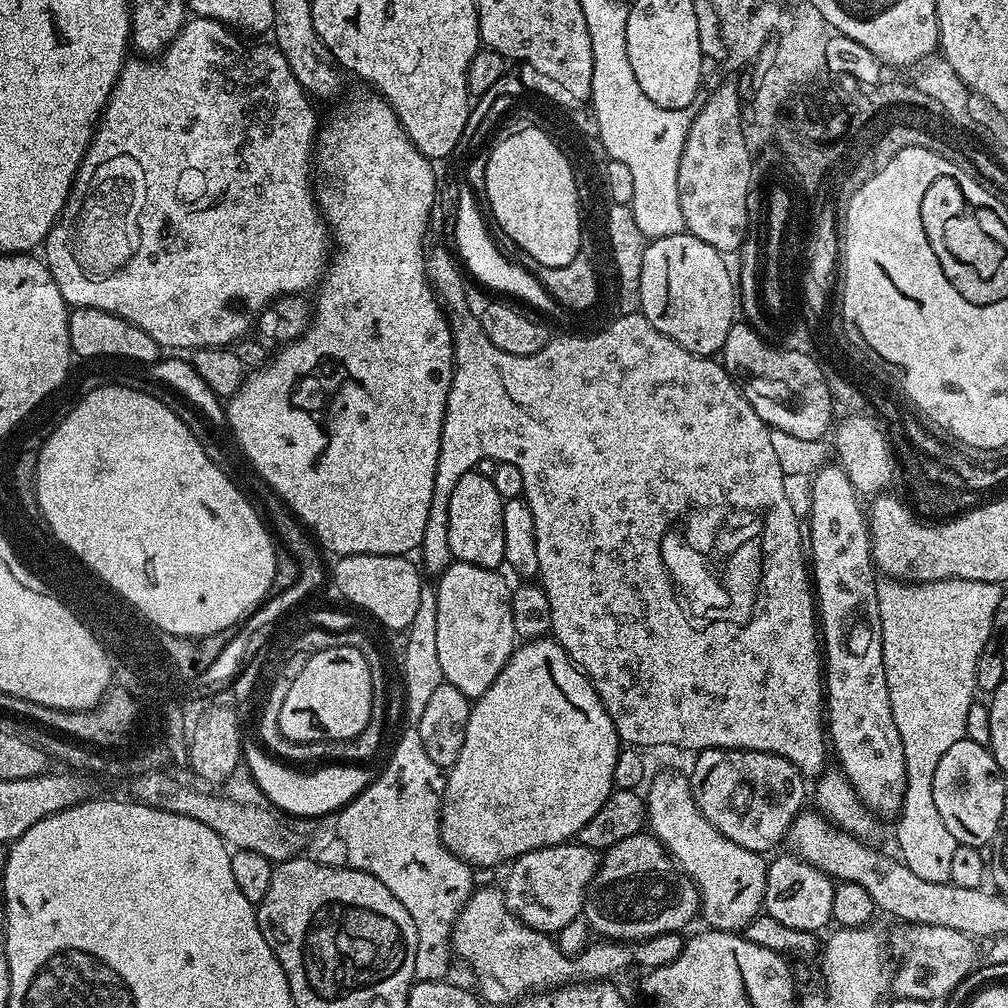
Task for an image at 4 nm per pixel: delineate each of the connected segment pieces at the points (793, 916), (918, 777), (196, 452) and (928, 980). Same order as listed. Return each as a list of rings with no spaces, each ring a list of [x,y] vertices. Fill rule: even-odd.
[[[783,855],[769,863],[763,911],[768,913],[770,918],[776,918],[783,926],[798,931],[819,933],[819,928],[833,923],[836,884],[832,877],[812,866],[810,862],[800,859],[799,856]]]
[[[881,579],[876,586],[878,594],[878,610],[882,618],[882,646],[884,647],[884,669],[886,670],[886,686],[890,690],[890,706],[892,707],[892,717],[894,726],[898,726],[898,734],[902,738],[902,750],[904,751],[904,761],[906,762],[906,782],[904,783],[904,798],[900,802],[898,821],[900,820],[900,852],[899,859],[904,861],[906,867],[914,870],[918,878],[926,878],[926,882],[938,882],[946,884],[950,881],[950,865],[954,850],[956,849],[956,839],[950,830],[946,830],[942,818],[938,814],[938,806],[934,806],[934,770],[938,770],[938,762],[942,762],[942,754],[954,746],[954,742],[966,737],[966,714],[970,714],[970,706],[977,699],[978,689],[976,687],[976,671],[978,670],[978,658],[982,654],[982,646],[993,639],[994,636],[994,609],[1002,595],[1002,588],[999,584],[990,582],[978,582],[977,580],[939,580],[929,584],[906,584],[898,580]]]
[[[109,386],[109,388],[100,388],[96,392],[96,396],[84,396],[80,400],[80,404],[76,404],[72,408],[72,412],[68,412],[64,416],[64,426],[55,427],[57,437],[50,441],[50,450],[42,461],[42,499],[44,500],[44,512],[48,512],[49,520],[52,521],[54,529],[60,531],[60,536],[68,541],[68,545],[74,546],[77,552],[84,555],[84,560],[88,560],[97,568],[103,577],[107,577],[108,588],[116,591],[125,602],[131,606],[144,620],[146,620],[153,627],[158,628],[164,632],[169,632],[174,636],[183,636],[189,638],[199,638],[202,636],[209,636],[215,632],[227,632],[235,629],[269,595],[271,590],[271,580],[274,578],[276,566],[276,551],[277,545],[274,543],[273,533],[270,531],[269,525],[262,519],[261,513],[258,511],[257,505],[252,505],[250,501],[244,497],[244,492],[231,480],[229,473],[215,465],[210,460],[209,455],[202,450],[202,446],[198,444],[197,438],[194,434],[186,428],[185,423],[169,409],[164,406],[158,397],[149,396],[148,398],[134,398],[134,387],[129,392],[120,392],[116,386]]]
[[[909,924],[900,926],[890,948],[900,961],[895,961],[890,989],[893,997],[902,1000],[947,998],[951,992],[977,967],[973,937],[946,926]]]

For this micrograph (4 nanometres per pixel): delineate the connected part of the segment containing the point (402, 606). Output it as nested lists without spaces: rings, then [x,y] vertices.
[[[358,554],[342,556],[335,561],[336,569],[331,569],[331,579],[342,590],[345,601],[354,607],[369,612],[380,624],[403,633],[408,630],[417,613],[422,572],[403,556],[375,556]]]

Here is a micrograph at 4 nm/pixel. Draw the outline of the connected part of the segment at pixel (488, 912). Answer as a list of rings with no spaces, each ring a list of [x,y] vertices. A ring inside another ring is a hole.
[[[477,887],[456,919],[452,931],[452,950],[459,959],[461,956],[472,967],[476,975],[475,987],[485,1005],[512,1006],[531,993],[560,988],[563,984],[616,978],[612,976],[618,975],[620,968],[628,968],[631,964],[637,964],[643,970],[666,966],[674,962],[678,954],[682,954],[685,937],[680,932],[667,932],[639,942],[604,938],[596,942],[600,944],[590,945],[573,960],[552,940],[555,939],[549,933],[539,932],[523,924],[509,910],[499,887]]]

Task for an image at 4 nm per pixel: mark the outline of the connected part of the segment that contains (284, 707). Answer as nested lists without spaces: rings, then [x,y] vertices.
[[[345,642],[334,649],[322,650],[320,653],[310,655],[306,666],[298,668],[294,682],[289,684],[288,693],[278,705],[278,726],[280,733],[296,744],[313,744],[319,740],[343,742],[354,738],[366,726],[371,717],[374,703],[374,689],[372,686],[370,667],[366,659],[351,643]]]

